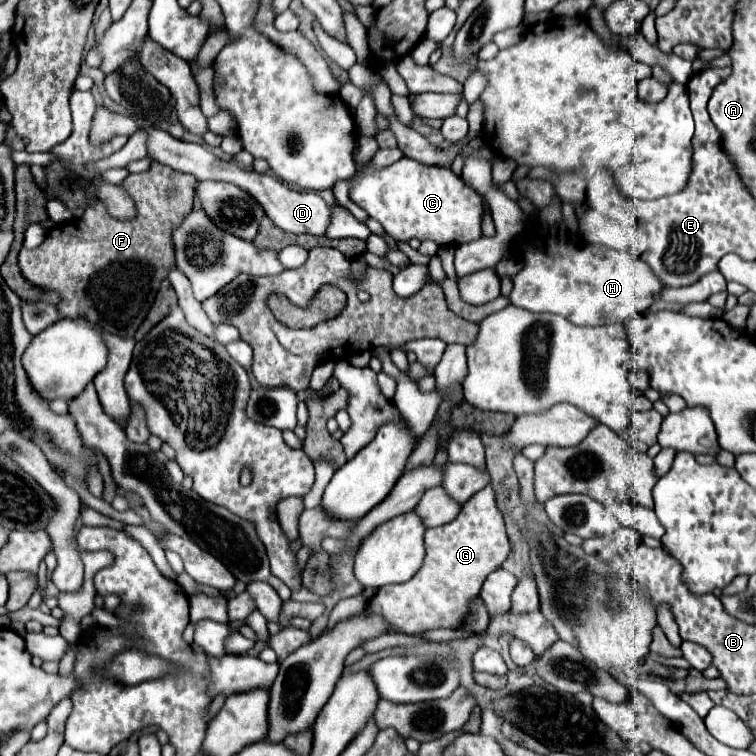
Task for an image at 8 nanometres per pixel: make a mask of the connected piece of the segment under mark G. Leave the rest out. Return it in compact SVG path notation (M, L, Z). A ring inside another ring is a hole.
M492 484L476 492L452 522L426 530L424 546L426 556L420 570L404 584L378 588L366 606L366 612L382 616L400 634L418 636L436 628L456 630L462 626L470 612L470 602L480 594L486 576L506 560L510 544Z

